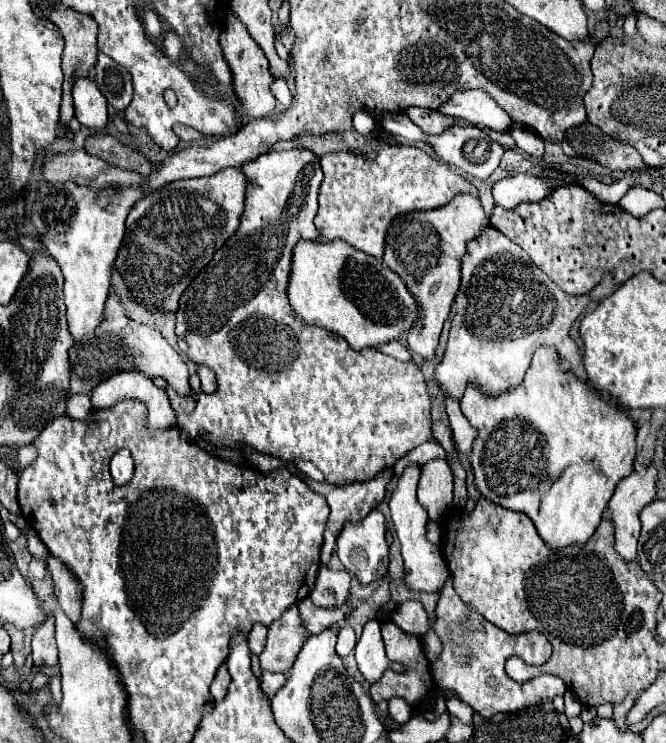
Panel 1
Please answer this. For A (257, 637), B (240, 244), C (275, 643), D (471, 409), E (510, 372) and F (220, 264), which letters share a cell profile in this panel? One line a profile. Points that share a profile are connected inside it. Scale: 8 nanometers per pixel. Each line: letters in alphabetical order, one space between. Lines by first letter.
A
B F
C
D
E

